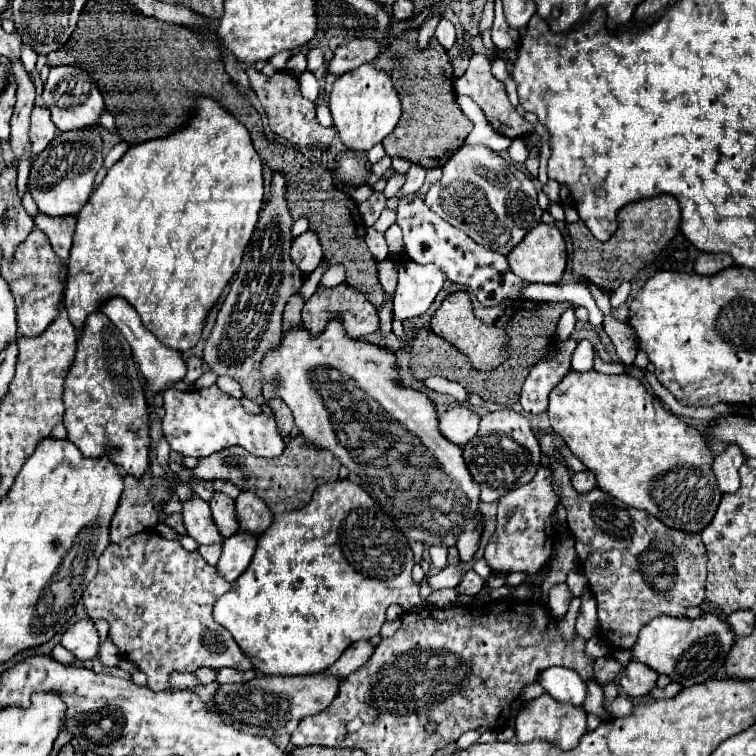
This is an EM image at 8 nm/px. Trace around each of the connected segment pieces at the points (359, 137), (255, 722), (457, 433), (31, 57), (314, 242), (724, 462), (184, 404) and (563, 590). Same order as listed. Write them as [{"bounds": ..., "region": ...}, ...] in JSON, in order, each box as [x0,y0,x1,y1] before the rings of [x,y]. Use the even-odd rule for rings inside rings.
[{"bounds":[329,64,401,150],"region":[[[361,64],[355,70],[339,76],[329,94],[329,110],[339,138],[351,150],[371,150],[373,144],[383,142],[393,132],[401,116],[399,94],[391,82],[391,72],[377,70],[373,64]]]},{"bounds":[215,672,341,730],"region":[[[325,672],[309,676],[263,676],[243,684],[223,684],[215,696],[215,702],[221,714],[229,714],[233,720],[263,730],[281,730],[291,718],[303,720],[305,716],[325,710],[337,696],[339,684],[341,678]]]},{"bounds":[439,404,479,446],"region":[[[455,404],[453,408],[449,408],[439,416],[439,432],[445,434],[445,438],[457,446],[469,442],[469,438],[477,434],[477,426],[479,426],[479,414],[461,404]]]},{"bounds":[21,44,37,72],"region":[[[23,44],[23,46],[21,46],[21,62],[25,64],[25,70],[27,70],[27,72],[33,72],[33,68],[35,68],[35,60],[37,60],[35,50],[33,50],[31,46]]]},{"bounds":[291,230,323,276],"region":[[[311,230],[293,240],[291,258],[303,276],[309,276],[319,266],[319,262],[323,260],[323,250],[317,236]]]},{"bounds":[713,446,743,494],"region":[[[727,446],[713,462],[713,474],[723,494],[739,490],[739,466],[743,464],[743,452],[739,446]]]},{"bounds":[163,386,285,458],"region":[[[217,386],[191,392],[179,392],[171,388],[163,394],[163,398],[165,398],[163,434],[169,440],[171,448],[181,456],[205,458],[213,452],[219,452],[235,444],[241,444],[253,456],[279,456],[285,450],[285,442],[279,434],[273,416],[265,412],[259,414],[245,412],[241,400],[221,392]]]},{"bounds":[549,582,573,616],"region":[[[565,582],[555,584],[555,586],[549,590],[549,610],[551,610],[551,614],[555,614],[555,616],[565,616],[567,610],[569,610],[571,598],[573,598],[573,594],[571,594],[571,590],[567,588]]]}]

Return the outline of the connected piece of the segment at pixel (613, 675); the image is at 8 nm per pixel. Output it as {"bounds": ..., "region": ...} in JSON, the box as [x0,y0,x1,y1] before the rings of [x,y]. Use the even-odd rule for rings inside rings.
{"bounds":[595,656,621,684],"region":[[[603,656],[603,658],[595,660],[595,680],[599,684],[617,680],[619,672],[621,672],[621,664],[613,656]]]}

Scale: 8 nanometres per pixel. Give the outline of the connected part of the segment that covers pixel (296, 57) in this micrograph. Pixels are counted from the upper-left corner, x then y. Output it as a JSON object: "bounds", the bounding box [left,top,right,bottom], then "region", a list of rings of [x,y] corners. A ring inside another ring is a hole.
{"bounds":[283,52,307,78],"region":[[[295,52],[291,58],[289,58],[289,62],[285,64],[285,68],[283,68],[285,72],[293,72],[297,78],[307,70],[307,58],[305,58],[305,54],[301,54],[301,52]]]}

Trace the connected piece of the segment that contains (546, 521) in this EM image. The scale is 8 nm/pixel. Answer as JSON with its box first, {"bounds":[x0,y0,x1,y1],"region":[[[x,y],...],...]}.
{"bounds":[485,464,559,576],"region":[[[541,464],[537,474],[525,486],[509,490],[499,498],[497,504],[497,528],[485,546],[485,560],[497,572],[527,572],[529,576],[541,572],[555,546],[555,536],[551,530],[551,516],[559,504],[557,494],[551,488],[551,468]]]}

